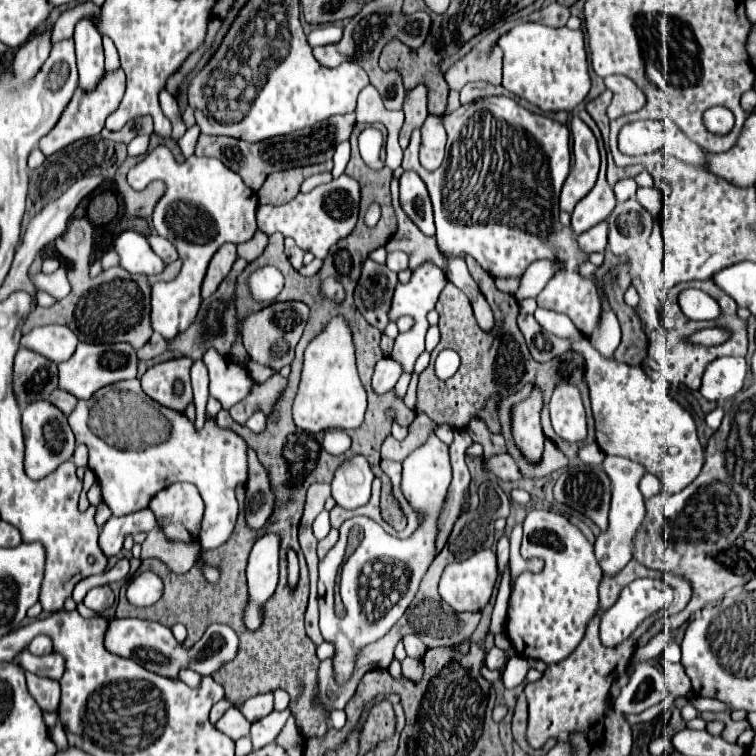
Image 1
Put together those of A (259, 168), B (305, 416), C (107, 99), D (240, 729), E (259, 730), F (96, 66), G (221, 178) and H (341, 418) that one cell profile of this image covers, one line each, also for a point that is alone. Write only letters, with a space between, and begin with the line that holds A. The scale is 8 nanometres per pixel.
A
B H
C
D
E
F
G

